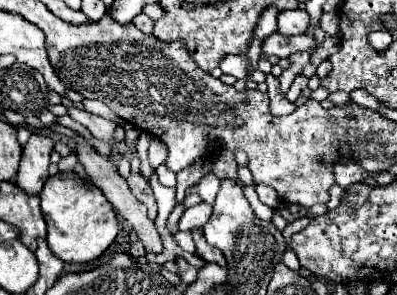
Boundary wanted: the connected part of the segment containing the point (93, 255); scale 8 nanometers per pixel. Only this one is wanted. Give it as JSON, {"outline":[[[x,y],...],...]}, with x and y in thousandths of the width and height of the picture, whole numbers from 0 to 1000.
{"outline":[[[151,583],[116,610],[101,651],[101,705],[121,759],[116,820],[161,888],[232,888],[267,854],[297,793],[292,725],[267,664],[232,624],[191,603],[186,583]]]}

